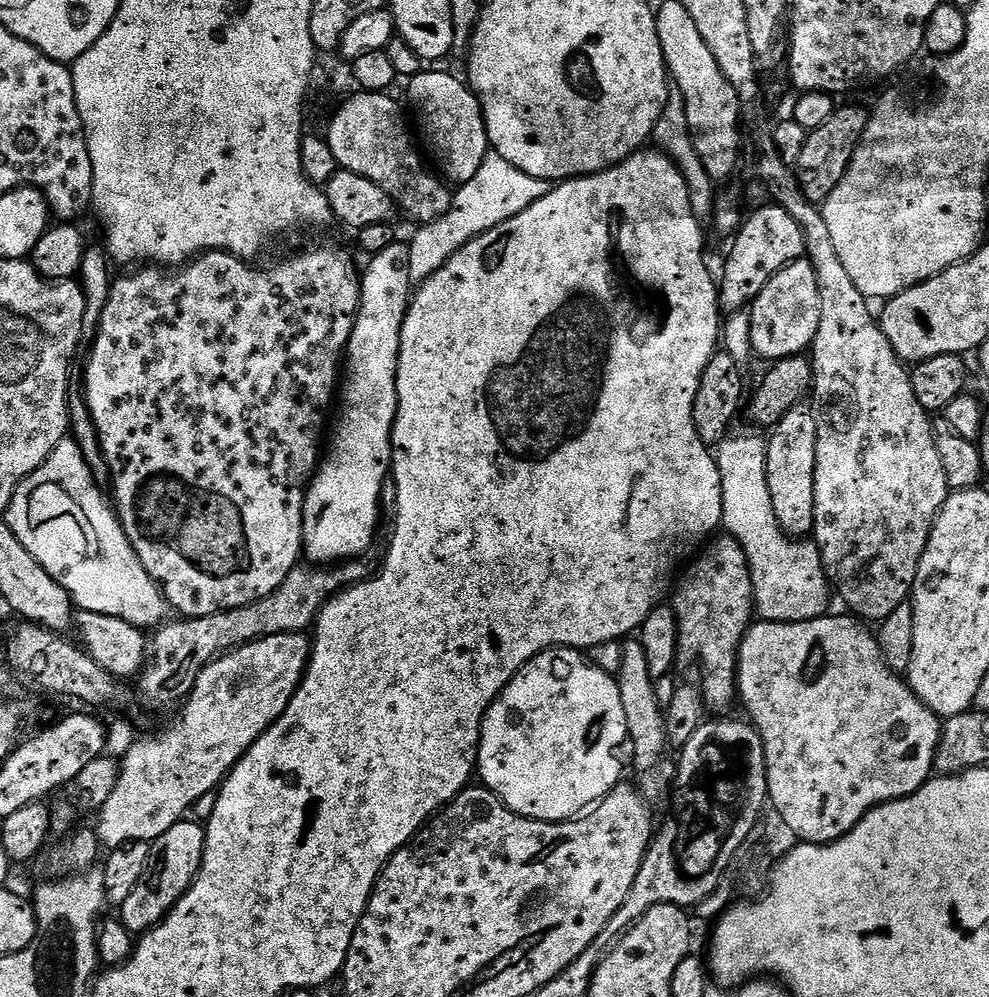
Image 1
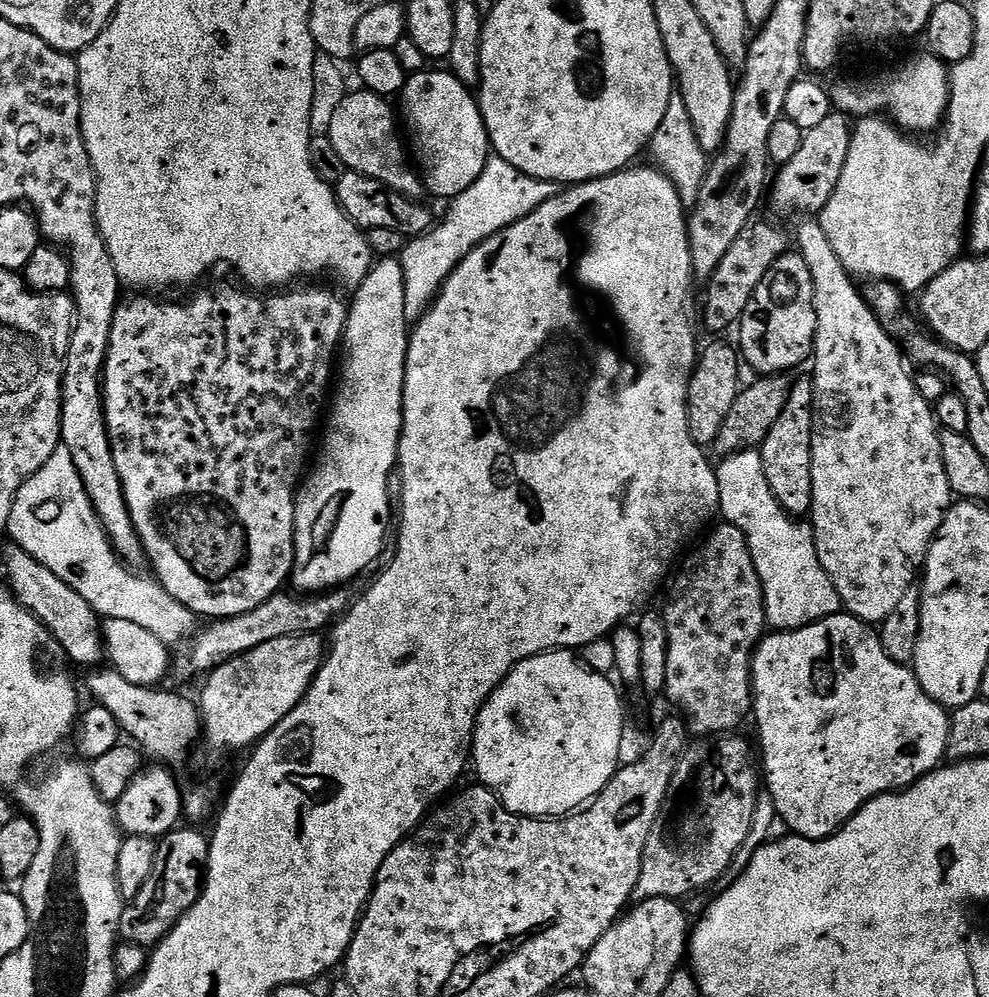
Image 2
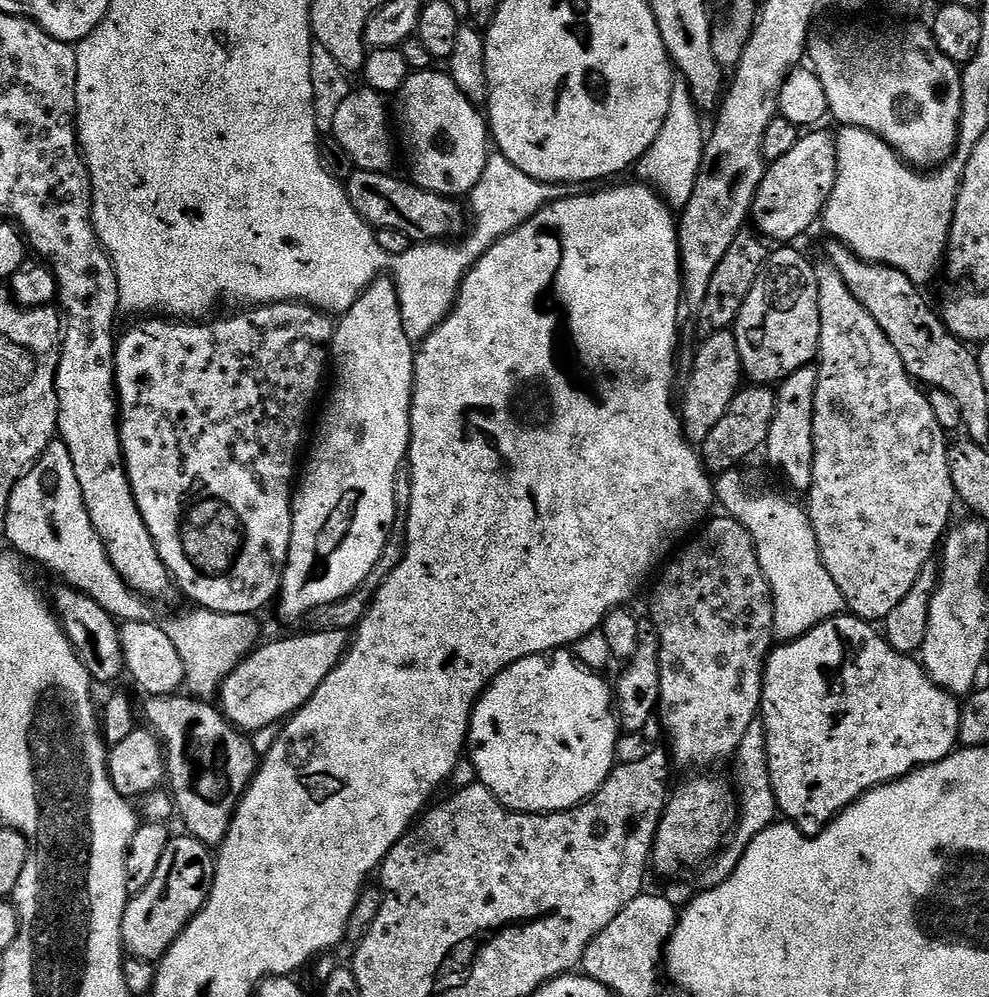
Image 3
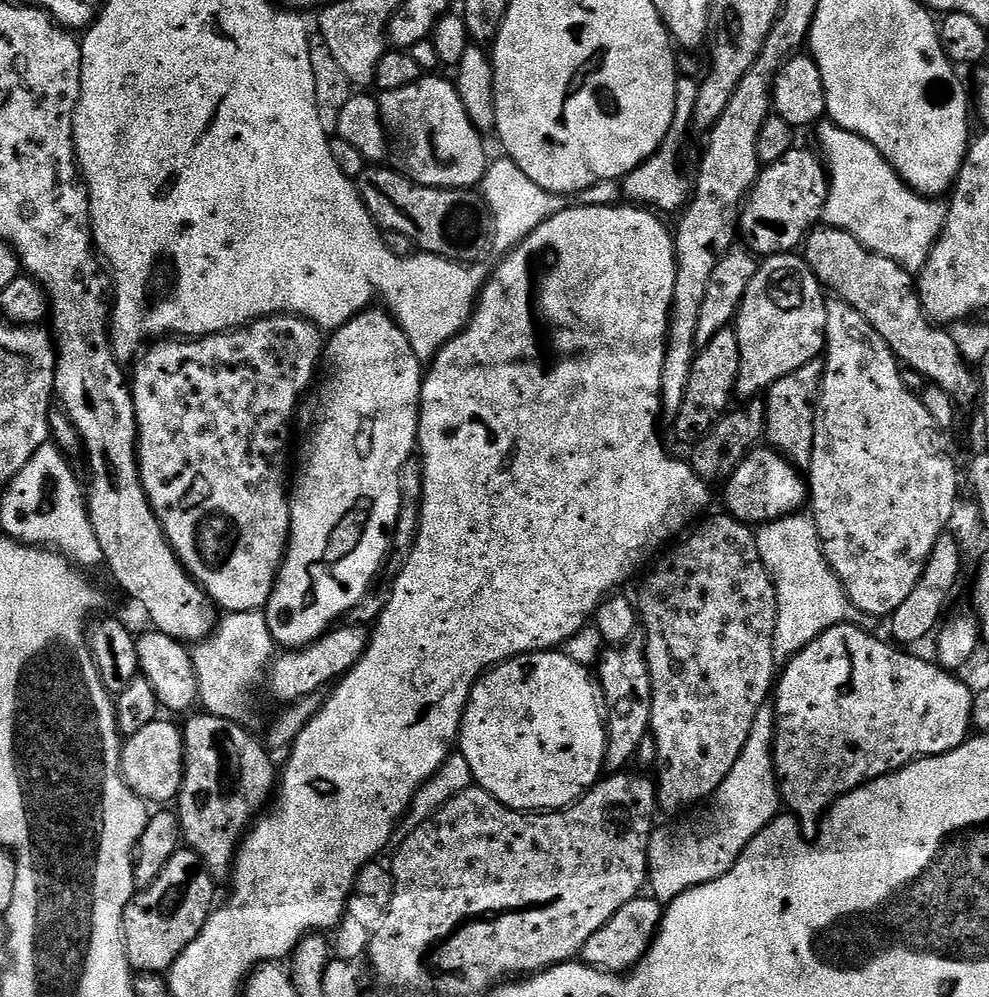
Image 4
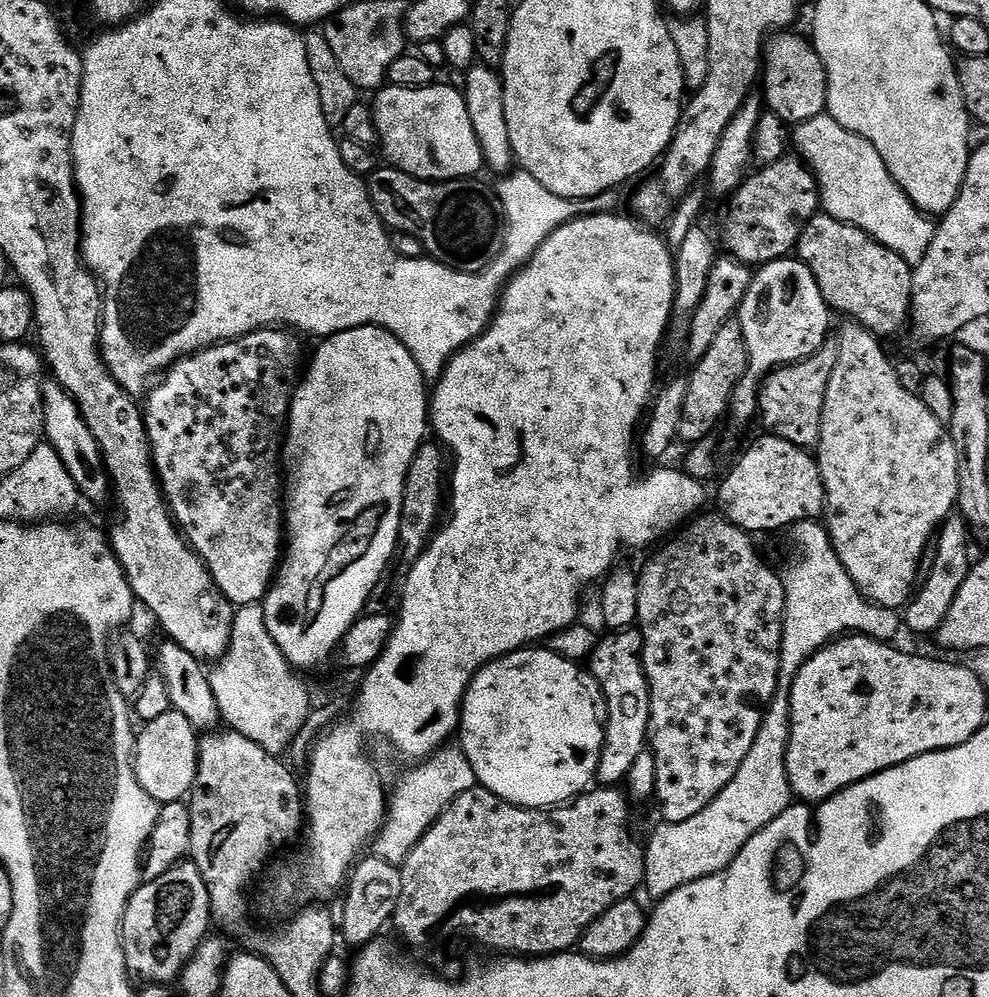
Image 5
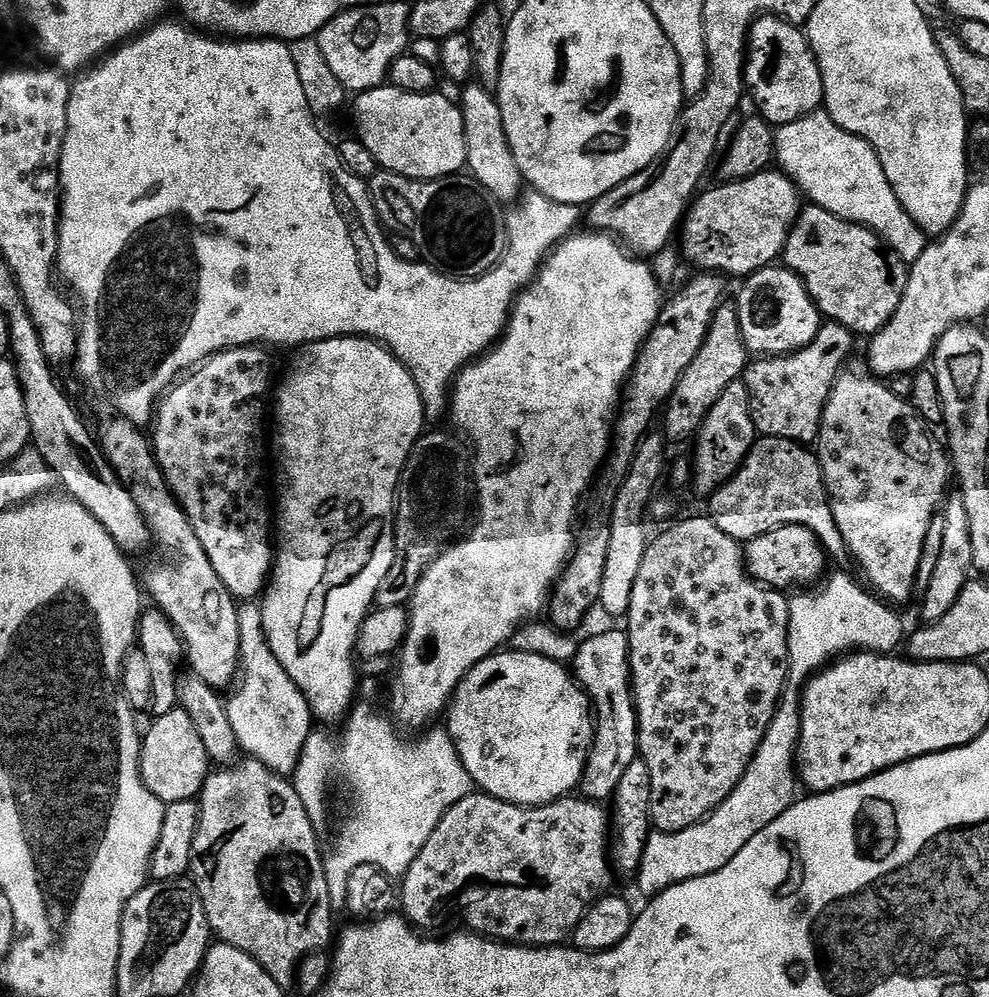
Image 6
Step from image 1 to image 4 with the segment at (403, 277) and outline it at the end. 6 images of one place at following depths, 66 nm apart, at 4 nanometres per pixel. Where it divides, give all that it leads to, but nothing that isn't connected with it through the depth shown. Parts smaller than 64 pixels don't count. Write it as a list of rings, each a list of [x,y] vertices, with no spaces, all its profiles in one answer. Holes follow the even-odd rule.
[[[369,306],[359,312],[350,322],[335,329],[327,337],[322,357],[322,371],[318,376],[318,383],[311,389],[310,395],[301,403],[298,409],[298,440],[300,436],[300,453],[294,456],[294,479],[290,484],[290,534],[288,535],[288,550],[284,554],[284,562],[280,565],[280,573],[276,576],[276,584],[266,607],[263,609],[266,622],[270,626],[270,634],[277,645],[288,650],[303,648],[320,639],[337,623],[339,618],[347,617],[348,612],[368,593],[374,581],[381,575],[384,561],[390,551],[390,541],[397,531],[400,522],[400,471],[408,459],[413,459],[417,451],[416,435],[420,421],[420,391],[424,385],[425,369],[422,362],[414,354],[406,334],[396,320],[383,307]]]

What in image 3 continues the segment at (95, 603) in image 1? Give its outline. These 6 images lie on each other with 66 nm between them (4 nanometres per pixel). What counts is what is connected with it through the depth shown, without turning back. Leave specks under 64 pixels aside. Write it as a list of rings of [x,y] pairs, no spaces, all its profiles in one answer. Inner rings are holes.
[[[53,440],[36,465],[14,486],[3,535],[17,548],[13,549],[21,557],[45,564],[64,579],[61,581],[67,587],[85,592],[117,621],[149,619],[149,601],[137,594],[121,578],[118,570],[114,570],[90,522],[90,514],[86,514],[82,490],[74,474],[74,462],[70,462],[70,450],[66,450],[63,440]],[[201,607],[192,611],[196,612],[170,617],[168,621],[163,621],[162,627],[170,642],[174,642],[178,654],[182,654],[187,695],[195,696],[197,700],[212,702],[217,699],[221,684],[248,659],[250,653],[257,647],[261,639],[260,628],[256,625],[255,615],[235,616],[208,612]]]

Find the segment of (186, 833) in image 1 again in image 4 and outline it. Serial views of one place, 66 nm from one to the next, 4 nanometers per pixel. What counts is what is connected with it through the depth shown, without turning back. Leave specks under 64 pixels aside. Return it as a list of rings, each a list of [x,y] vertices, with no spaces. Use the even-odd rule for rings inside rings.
[[[182,846],[162,866],[162,874],[150,882],[148,888],[142,888],[132,897],[132,901],[126,906],[124,911],[124,945],[126,946],[126,958],[130,966],[137,973],[141,972],[159,972],[167,973],[168,969],[174,966],[174,962],[198,938],[202,926],[206,926],[208,916],[211,914],[216,900],[217,881],[212,875],[212,871],[202,862],[202,858],[191,848]]]

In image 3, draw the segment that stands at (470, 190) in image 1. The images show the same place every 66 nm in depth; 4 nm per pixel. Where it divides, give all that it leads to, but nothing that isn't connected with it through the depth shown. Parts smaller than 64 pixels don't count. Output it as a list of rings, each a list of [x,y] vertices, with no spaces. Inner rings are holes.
[[[489,155],[481,180],[470,193],[470,227],[463,237],[464,245],[455,248],[452,242],[420,242],[411,249],[410,258],[391,261],[390,279],[396,286],[402,322],[409,338],[414,342],[426,339],[448,317],[464,275],[473,264],[478,263],[482,254],[486,254],[486,250],[490,250],[495,240],[500,240],[534,218],[534,214],[541,212],[547,204],[564,200],[569,194],[569,189],[563,184],[547,184],[535,180],[530,178],[530,174],[522,174],[522,170],[518,170],[518,166],[514,166],[514,162],[505,156]]]

